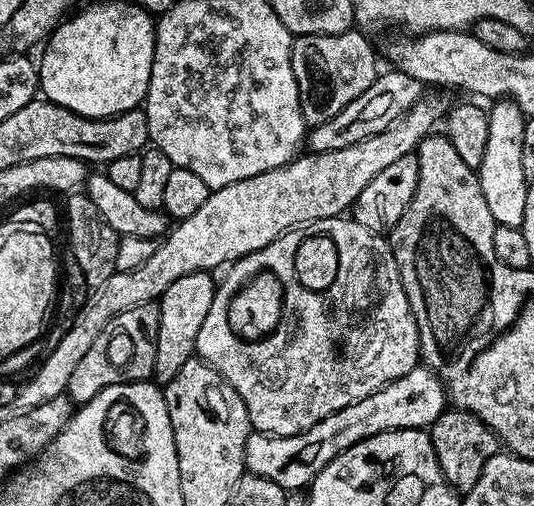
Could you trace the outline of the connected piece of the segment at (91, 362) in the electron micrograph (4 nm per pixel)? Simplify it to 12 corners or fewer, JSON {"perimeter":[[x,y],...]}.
{"perimeter":[[158,308],[108,321],[66,386],[75,404],[149,380]]}

